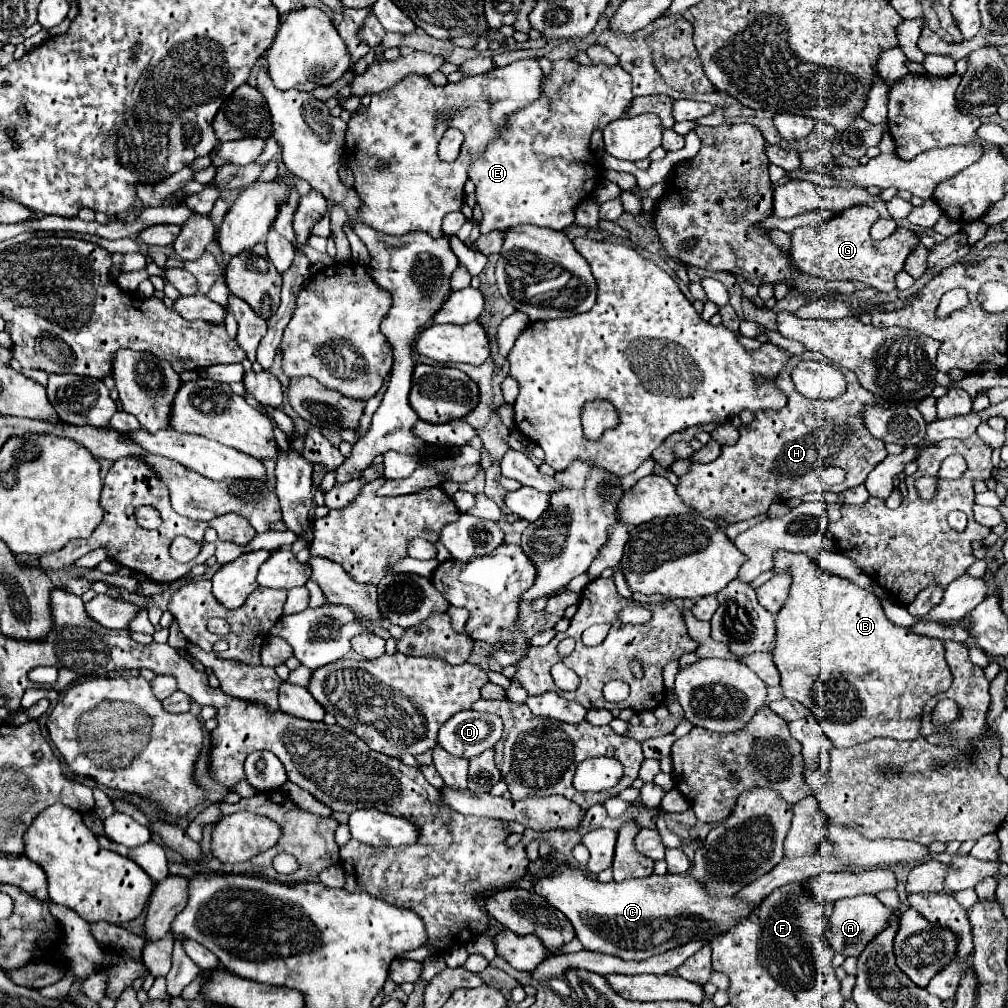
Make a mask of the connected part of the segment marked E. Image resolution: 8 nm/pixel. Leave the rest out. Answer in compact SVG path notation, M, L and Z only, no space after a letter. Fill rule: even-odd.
M556 60L554 74L544 78L544 94L532 106L514 114L506 128L500 132L488 150L476 158L472 170L468 172L470 180L476 184L476 200L482 208L480 230L498 230L498 228L514 228L520 224L546 226L552 230L566 230L574 222L576 206L588 198L600 184L600 166L596 156L590 152L590 136L596 128L604 128L612 120L618 120L628 102L632 102L632 78L630 74L614 64L614 66L576 66L572 60Z

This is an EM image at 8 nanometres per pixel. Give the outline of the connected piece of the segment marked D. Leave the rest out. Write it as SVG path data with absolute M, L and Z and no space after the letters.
M464 710L458 712L456 716L452 716L438 732L438 744L448 750L450 754L462 756L462 758L472 758L476 754L480 754L482 750L494 748L494 744L500 740L502 736L502 722L500 718L496 718L494 714L484 714L484 712L476 712L476 710Z

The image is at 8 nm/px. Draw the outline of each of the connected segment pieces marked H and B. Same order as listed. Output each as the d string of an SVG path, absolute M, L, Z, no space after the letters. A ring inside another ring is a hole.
M818 352L792 356L786 370L780 372L780 390L788 394L788 404L778 410L764 410L756 414L750 426L742 426L740 440L734 446L722 446L722 454L710 464L692 464L690 472L680 476L676 492L682 500L692 506L698 514L714 520L724 518L726 522L750 520L766 514L770 504L784 502L788 498L800 498L808 492L844 492L866 480L870 470L886 458L884 442L876 440L864 426L862 414L866 406L918 406L916 402L894 404L872 392L864 390L850 370L840 368L846 378L846 392L834 400L812 400L802 396L790 378L790 372L800 360L820 360ZM826 466L838 466L846 470L846 480L838 486L822 484L820 470Z
M778 550L774 554L774 574L782 574L786 568L792 576L792 586L784 608L776 614L774 646L774 664L782 678L780 686L784 696L806 706L818 718L836 748L850 748L878 736L898 740L920 738L924 704L952 684L942 642L892 624L872 592L830 574L808 554Z

